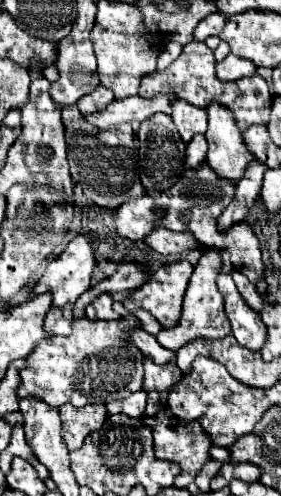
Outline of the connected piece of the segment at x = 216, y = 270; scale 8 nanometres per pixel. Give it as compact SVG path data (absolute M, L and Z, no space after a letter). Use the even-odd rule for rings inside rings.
M206 247L198 265L194 267L194 273L190 277L188 283L188 291L184 295L184 305L182 305L182 317L180 323L172 329L162 329L156 339L162 347L178 351L180 347L184 347L186 343L194 341L194 339L222 339L226 335L230 335L230 321L226 319L226 311L224 311L224 303L222 303L222 293L218 291L216 285L216 277L220 275L222 269L222 257L218 249L210 249Z

